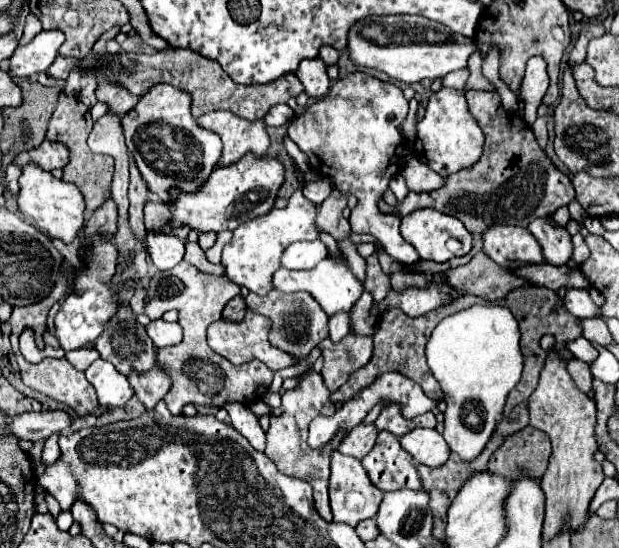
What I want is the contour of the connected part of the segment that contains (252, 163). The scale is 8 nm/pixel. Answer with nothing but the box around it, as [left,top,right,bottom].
[169,154,285,232]

